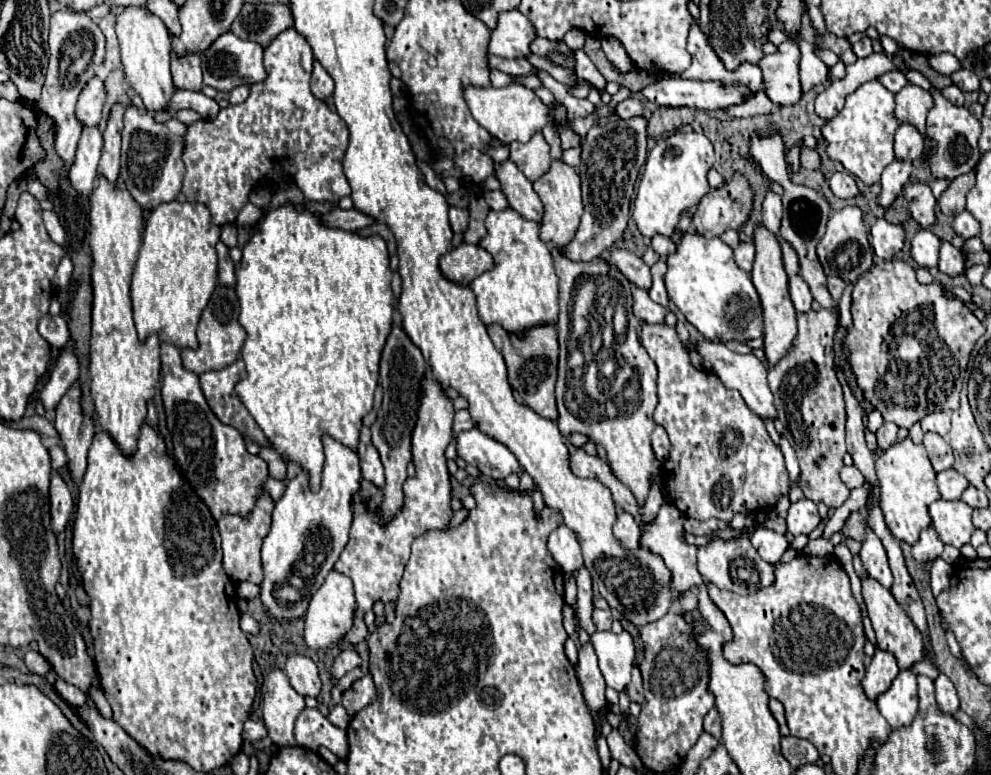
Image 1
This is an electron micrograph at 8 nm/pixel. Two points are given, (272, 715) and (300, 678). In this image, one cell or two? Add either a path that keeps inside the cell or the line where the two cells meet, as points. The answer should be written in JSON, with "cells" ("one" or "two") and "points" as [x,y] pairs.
{"cells":"two","points":[[283,669],[287,677],[289,677],[293,689],[305,698]]}

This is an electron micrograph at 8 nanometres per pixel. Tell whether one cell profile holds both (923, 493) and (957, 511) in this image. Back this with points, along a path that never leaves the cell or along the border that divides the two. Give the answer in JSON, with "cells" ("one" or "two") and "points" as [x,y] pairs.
{"cells":"two","points":[[932,526],[931,516],[929,515],[929,505],[937,501],[937,499],[941,498]]}

